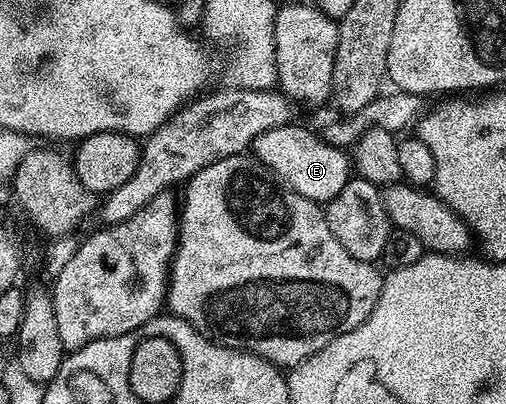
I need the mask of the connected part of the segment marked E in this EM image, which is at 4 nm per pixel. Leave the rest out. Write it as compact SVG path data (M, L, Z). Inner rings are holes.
M293 121L278 129L266 129L252 143L251 154L269 167L283 186L321 205L337 199L350 178L350 155L345 148L328 143L319 134L299 127Z

